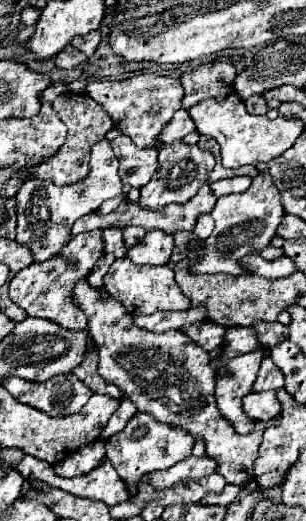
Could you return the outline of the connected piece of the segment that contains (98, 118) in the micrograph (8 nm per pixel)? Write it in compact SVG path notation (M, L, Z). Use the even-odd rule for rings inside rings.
M64 93L54 101L54 107L58 107L58 111L62 111L62 117L68 117L68 121L66 121L68 139L60 147L60 151L54 155L54 159L48 159L48 163L40 163L38 167L34 167L34 171L28 177L40 177L40 179L52 181L56 185L72 185L76 181L82 181L90 173L90 167L88 167L90 147L94 143L102 141L104 135L114 127L114 123L110 119L110 115L100 107L100 103L90 99L86 93Z

